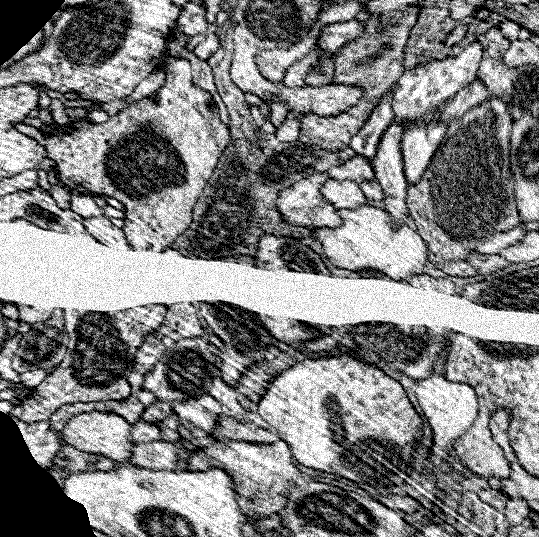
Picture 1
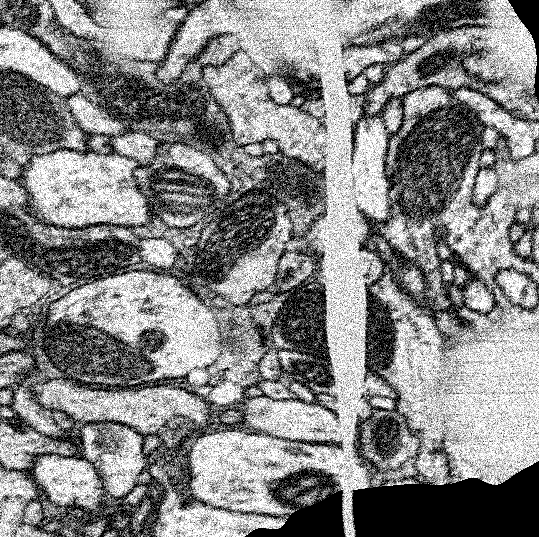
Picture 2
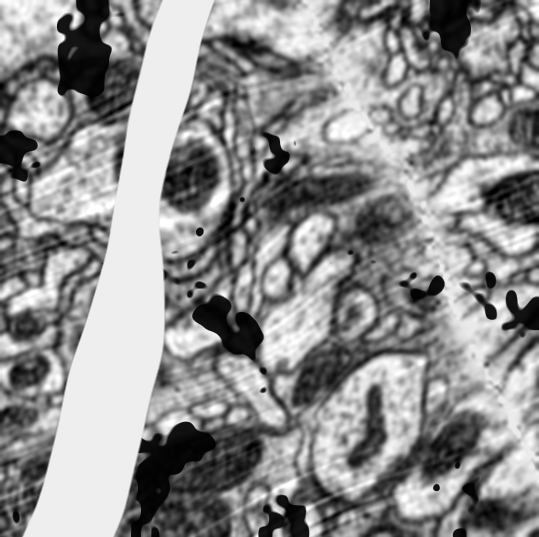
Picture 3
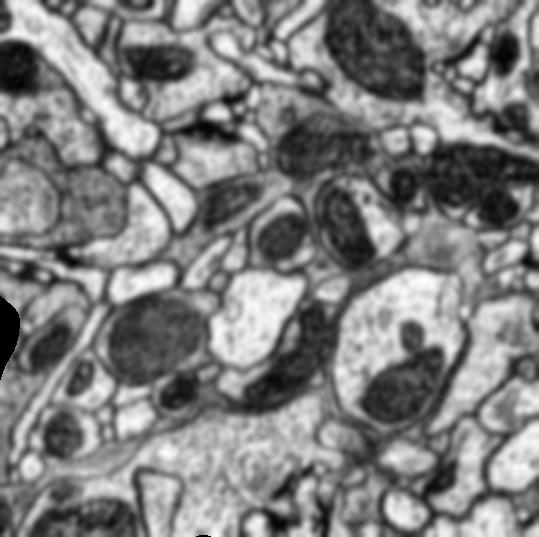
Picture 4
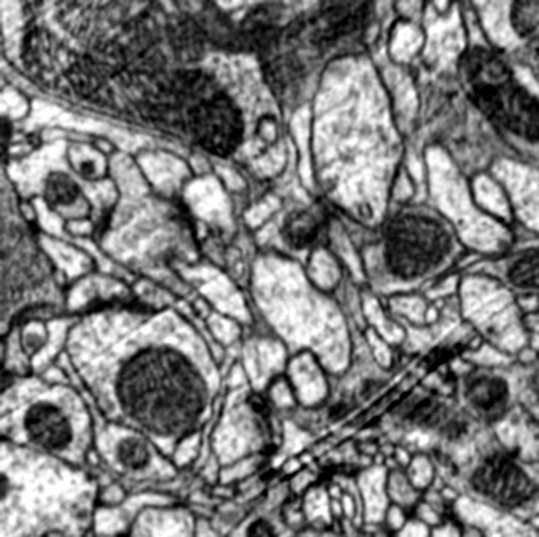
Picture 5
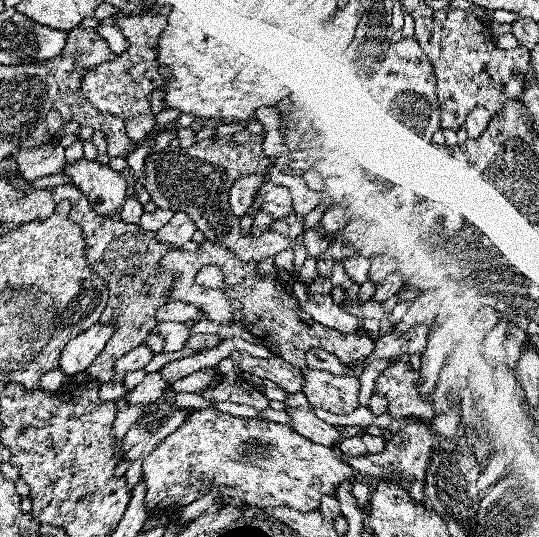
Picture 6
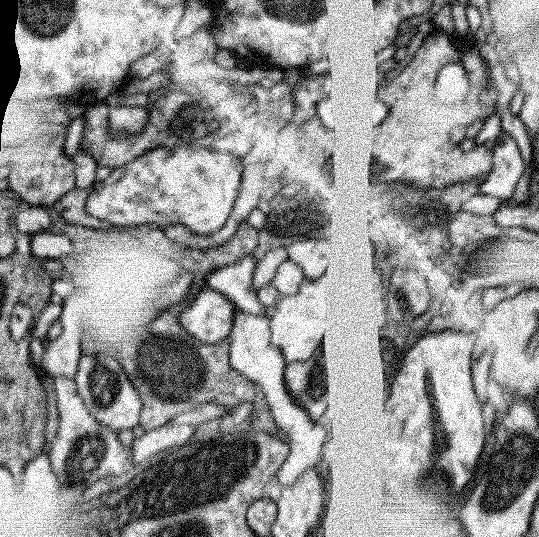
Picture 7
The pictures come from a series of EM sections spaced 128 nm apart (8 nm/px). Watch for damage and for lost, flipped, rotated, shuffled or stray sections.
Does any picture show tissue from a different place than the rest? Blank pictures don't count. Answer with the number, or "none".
6

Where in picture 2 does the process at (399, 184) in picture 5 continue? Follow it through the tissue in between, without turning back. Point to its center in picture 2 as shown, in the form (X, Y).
(275, 390)

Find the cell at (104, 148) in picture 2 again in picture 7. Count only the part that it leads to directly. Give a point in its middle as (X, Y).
(268, 295)

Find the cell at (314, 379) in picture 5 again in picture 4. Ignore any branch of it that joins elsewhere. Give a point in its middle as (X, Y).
(281, 238)

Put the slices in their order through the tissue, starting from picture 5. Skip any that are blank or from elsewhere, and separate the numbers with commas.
5, 3, 7, 1, 4, 2

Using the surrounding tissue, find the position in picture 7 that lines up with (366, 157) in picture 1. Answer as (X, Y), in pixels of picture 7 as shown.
(240, 284)

